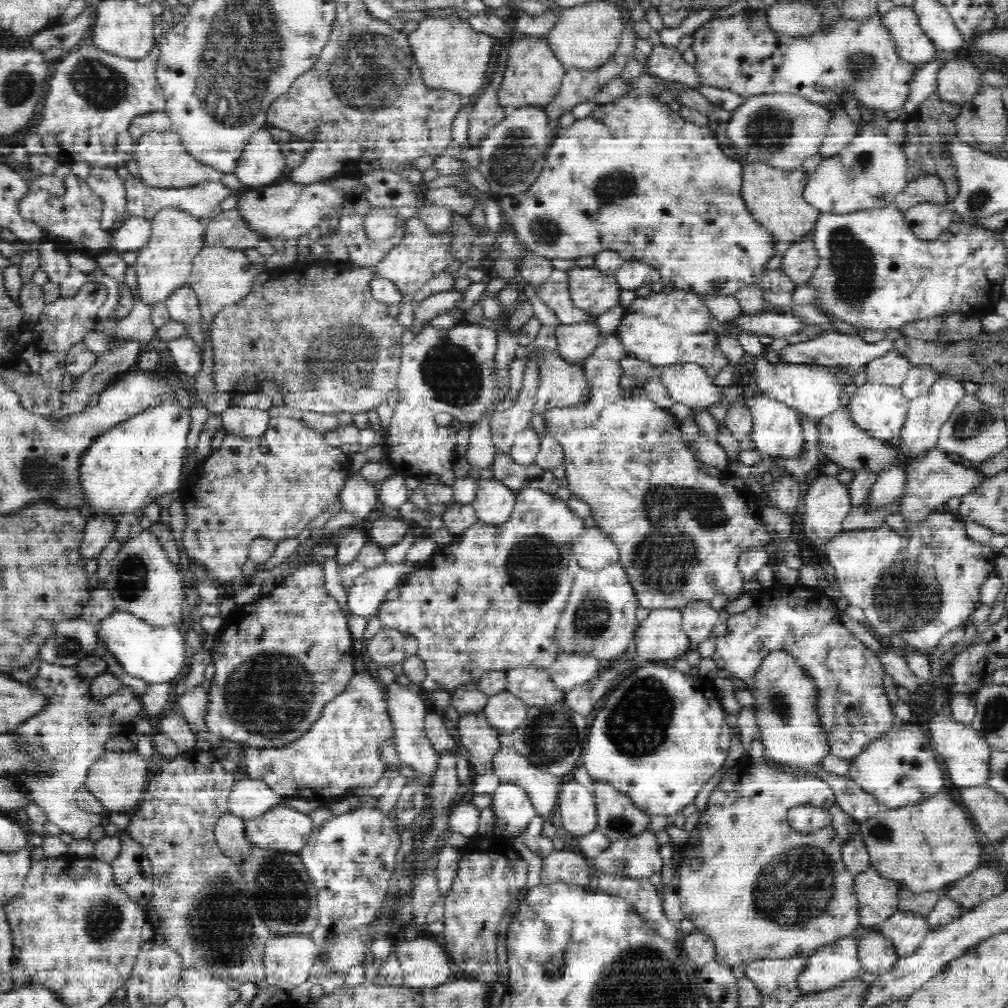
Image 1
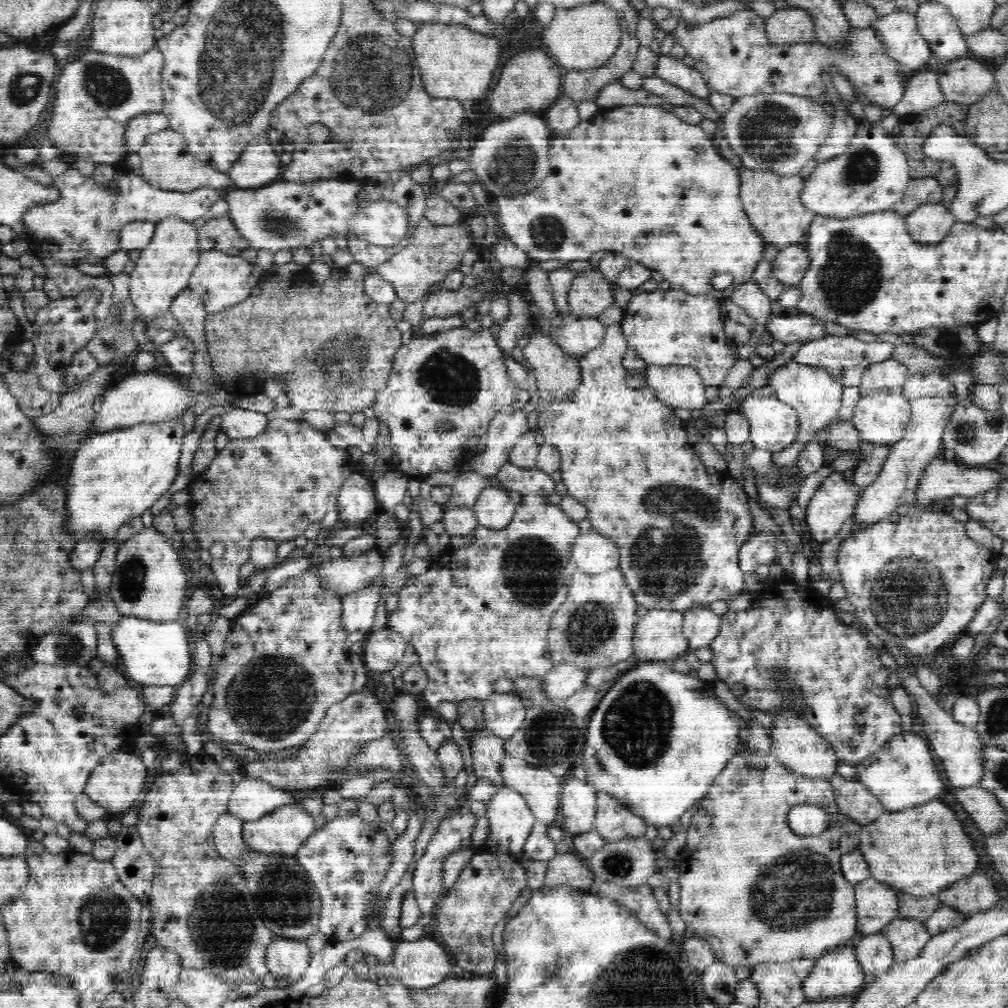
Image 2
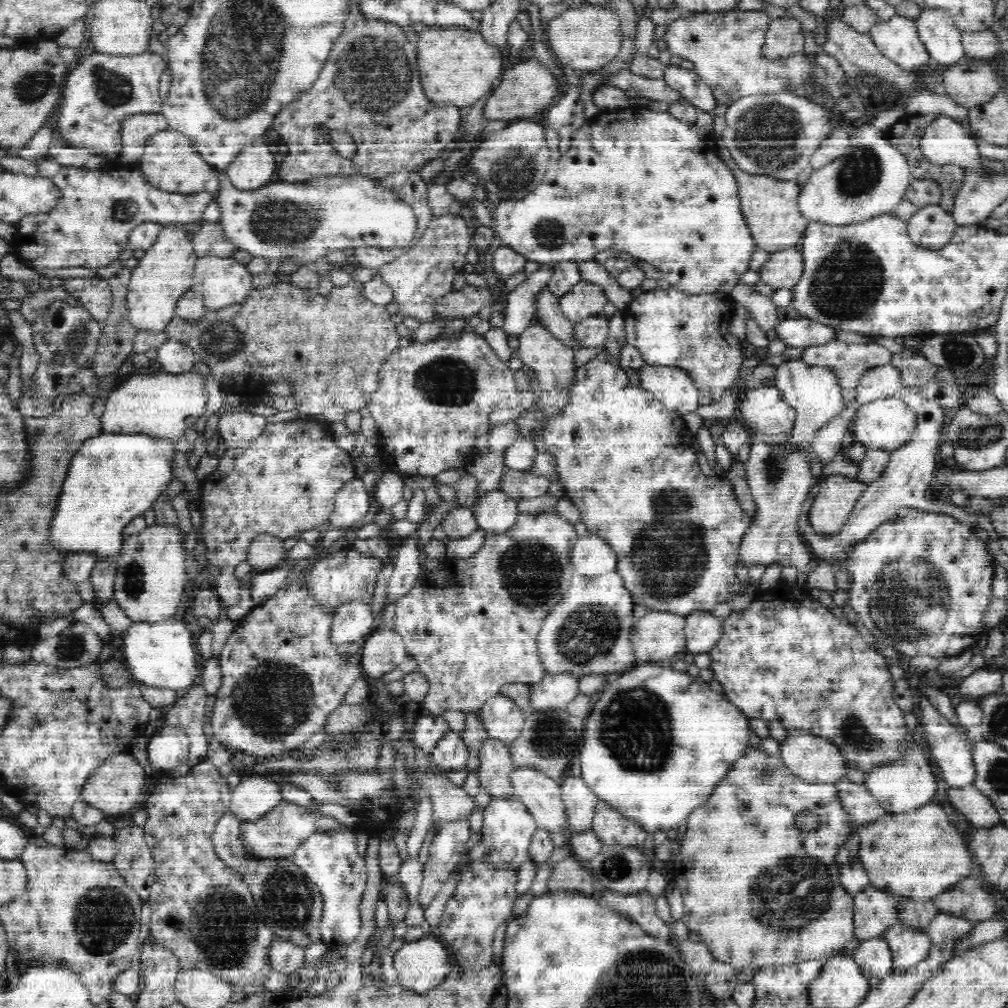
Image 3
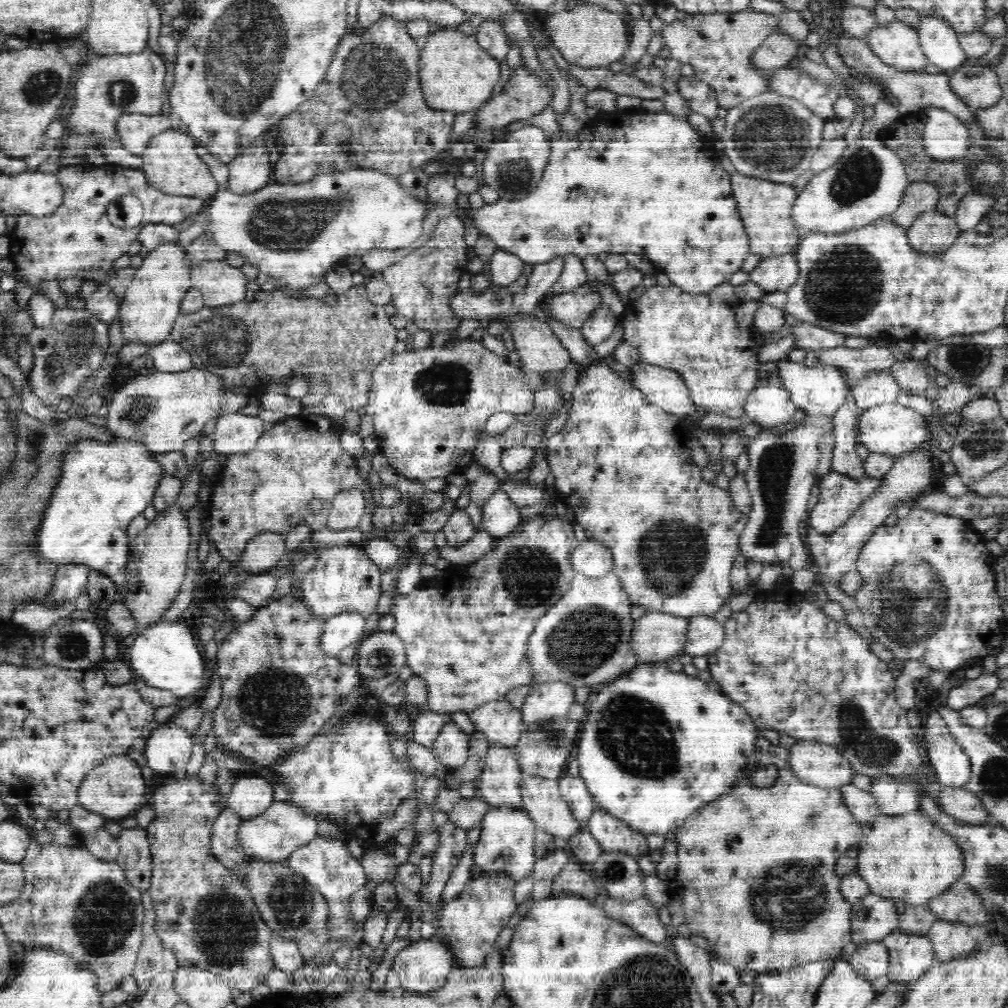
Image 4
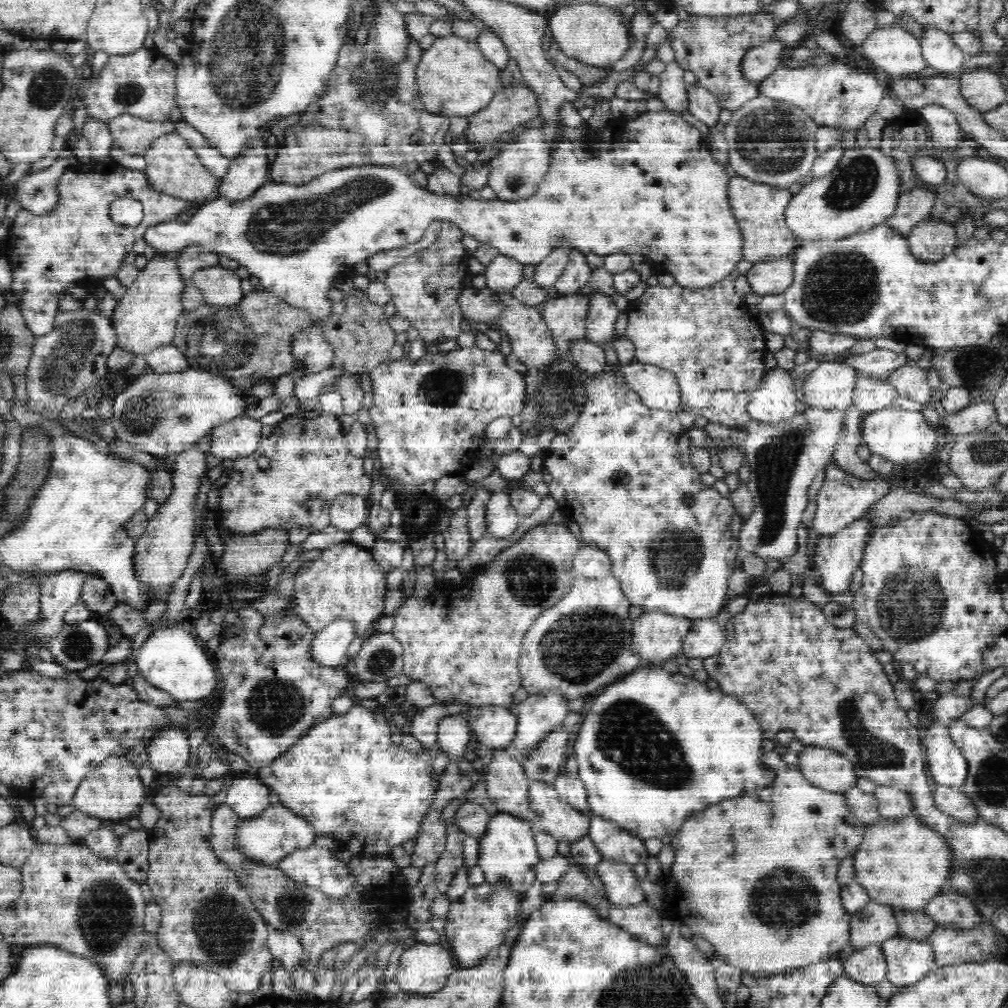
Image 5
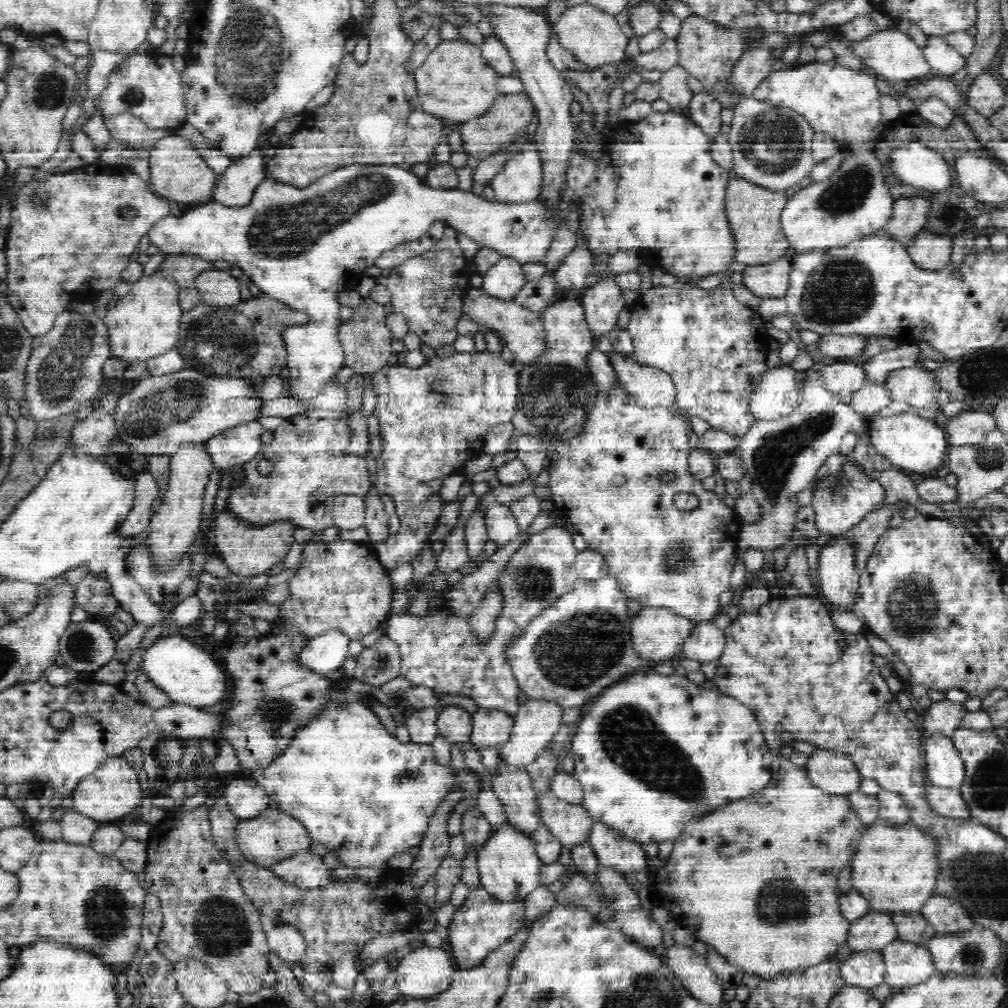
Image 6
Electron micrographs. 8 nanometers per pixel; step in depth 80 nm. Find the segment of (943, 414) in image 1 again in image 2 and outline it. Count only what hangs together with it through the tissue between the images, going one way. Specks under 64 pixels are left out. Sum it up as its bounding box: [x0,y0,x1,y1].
[855,386,958,527]

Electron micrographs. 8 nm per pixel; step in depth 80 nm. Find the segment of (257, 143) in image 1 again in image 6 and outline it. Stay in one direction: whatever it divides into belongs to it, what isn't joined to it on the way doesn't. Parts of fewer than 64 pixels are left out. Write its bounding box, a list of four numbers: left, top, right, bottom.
[211,149,267,207]

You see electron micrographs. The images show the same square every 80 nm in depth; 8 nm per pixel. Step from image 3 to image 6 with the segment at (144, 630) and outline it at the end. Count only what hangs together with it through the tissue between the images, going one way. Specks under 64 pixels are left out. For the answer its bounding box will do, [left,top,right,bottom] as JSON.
[141,636,228,709]

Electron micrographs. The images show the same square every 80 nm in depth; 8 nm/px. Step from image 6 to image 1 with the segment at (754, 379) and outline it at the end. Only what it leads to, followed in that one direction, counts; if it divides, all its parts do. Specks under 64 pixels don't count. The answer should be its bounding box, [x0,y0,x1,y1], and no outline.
[615,288,728,375]

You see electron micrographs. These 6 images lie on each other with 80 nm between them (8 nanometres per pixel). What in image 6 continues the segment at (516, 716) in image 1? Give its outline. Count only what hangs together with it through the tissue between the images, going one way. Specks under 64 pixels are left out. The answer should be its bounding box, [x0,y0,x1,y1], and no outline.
[469,707,515,750]

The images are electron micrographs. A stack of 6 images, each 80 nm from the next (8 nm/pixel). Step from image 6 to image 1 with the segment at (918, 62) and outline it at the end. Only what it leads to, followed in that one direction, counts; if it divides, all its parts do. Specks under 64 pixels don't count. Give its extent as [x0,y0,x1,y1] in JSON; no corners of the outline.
[883,6,937,62]

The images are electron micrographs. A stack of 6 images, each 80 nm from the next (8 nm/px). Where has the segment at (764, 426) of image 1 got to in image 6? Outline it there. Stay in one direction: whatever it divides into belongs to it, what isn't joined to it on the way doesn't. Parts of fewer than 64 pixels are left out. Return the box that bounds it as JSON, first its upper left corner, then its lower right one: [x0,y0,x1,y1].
[749,366,799,421]

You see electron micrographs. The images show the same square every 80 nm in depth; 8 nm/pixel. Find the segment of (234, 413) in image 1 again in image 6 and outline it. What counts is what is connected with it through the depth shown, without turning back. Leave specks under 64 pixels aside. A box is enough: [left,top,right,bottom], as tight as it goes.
[206,421,265,473]

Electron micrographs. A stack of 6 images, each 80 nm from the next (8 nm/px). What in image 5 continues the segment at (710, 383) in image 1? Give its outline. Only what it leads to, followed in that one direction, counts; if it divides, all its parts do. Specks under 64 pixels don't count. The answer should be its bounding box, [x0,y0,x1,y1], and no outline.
[616,361,683,413]

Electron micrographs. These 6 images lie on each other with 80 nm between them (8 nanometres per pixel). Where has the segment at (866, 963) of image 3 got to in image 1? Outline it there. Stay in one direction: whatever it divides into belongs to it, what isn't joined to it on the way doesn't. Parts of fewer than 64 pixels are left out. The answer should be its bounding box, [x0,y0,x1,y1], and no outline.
[859,933,901,973]

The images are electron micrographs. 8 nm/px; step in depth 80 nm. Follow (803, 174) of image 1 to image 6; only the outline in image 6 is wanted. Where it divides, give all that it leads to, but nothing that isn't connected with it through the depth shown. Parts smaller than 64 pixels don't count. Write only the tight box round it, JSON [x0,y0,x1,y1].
[725,176,790,265]

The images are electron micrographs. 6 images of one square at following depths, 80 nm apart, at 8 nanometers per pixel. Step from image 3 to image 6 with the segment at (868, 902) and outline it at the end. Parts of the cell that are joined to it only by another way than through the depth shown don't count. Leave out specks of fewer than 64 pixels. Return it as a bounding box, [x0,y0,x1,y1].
[847,909,896,953]

